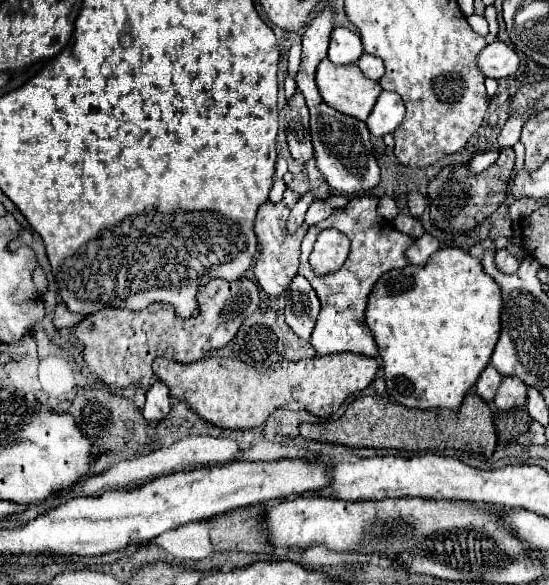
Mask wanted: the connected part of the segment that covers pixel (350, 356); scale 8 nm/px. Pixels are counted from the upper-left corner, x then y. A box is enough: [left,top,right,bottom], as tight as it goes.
[155,353,377,431]

